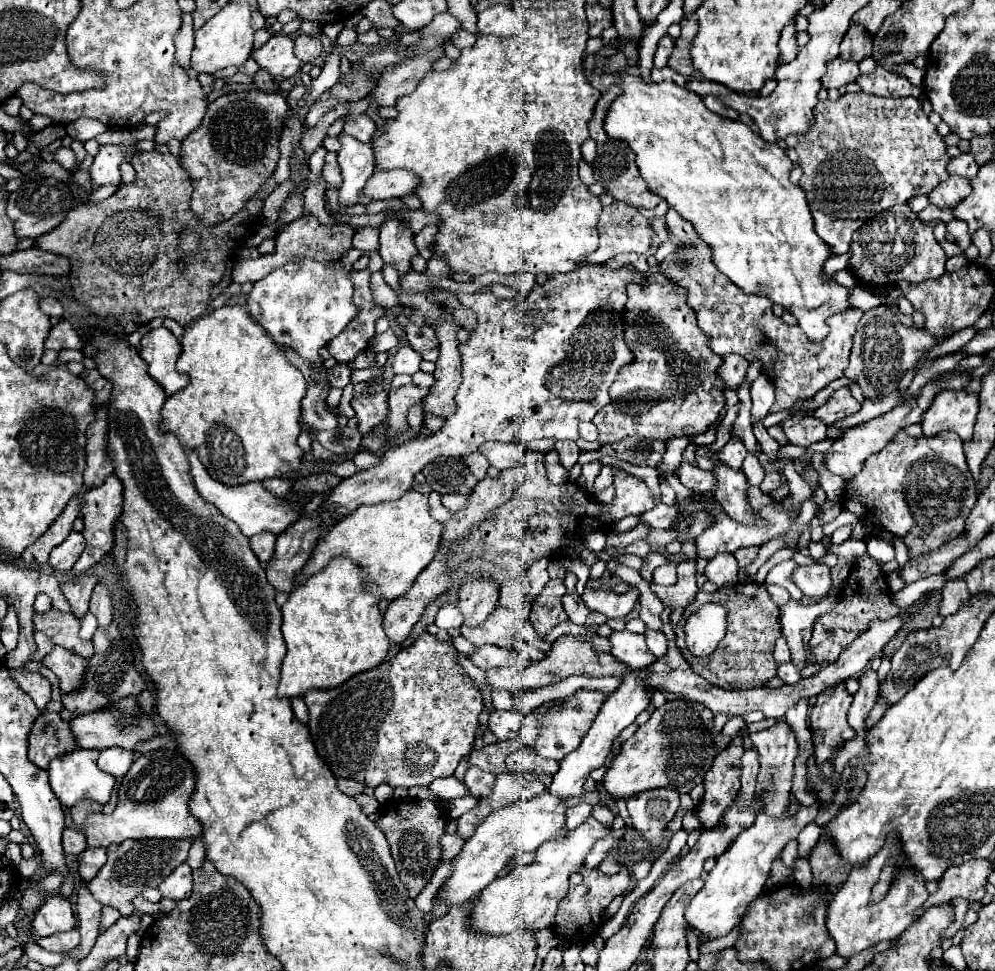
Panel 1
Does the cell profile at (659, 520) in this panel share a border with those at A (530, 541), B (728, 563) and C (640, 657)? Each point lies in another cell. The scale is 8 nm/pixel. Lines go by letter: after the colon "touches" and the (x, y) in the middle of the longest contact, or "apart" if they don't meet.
A: touches (648, 510)
B: apart
C: apart

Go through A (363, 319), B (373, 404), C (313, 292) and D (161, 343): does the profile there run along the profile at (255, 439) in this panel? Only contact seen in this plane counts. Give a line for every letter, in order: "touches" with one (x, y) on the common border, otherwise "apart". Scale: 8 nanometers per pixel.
A: apart
B: apart
C: touches (261, 326)
D: touches (179, 372)

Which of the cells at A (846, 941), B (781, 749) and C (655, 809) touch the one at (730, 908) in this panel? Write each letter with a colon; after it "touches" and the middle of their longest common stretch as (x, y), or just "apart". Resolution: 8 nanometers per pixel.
A: apart
B: touches (771, 815)
C: apart

